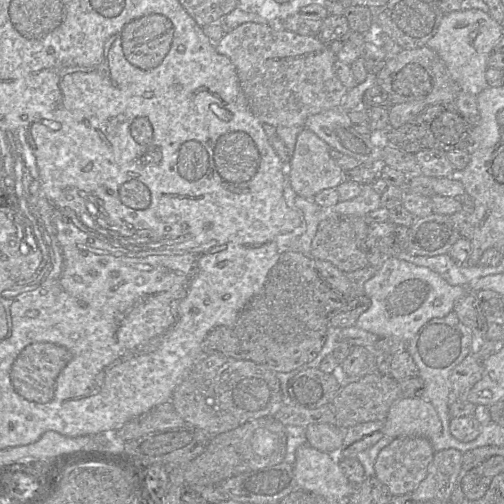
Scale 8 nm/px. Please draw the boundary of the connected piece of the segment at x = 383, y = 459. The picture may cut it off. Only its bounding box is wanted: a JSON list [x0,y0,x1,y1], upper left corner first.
[375,436,435,496]

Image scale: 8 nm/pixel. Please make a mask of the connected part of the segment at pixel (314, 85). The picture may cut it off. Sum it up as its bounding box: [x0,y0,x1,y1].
[215,21,348,128]

